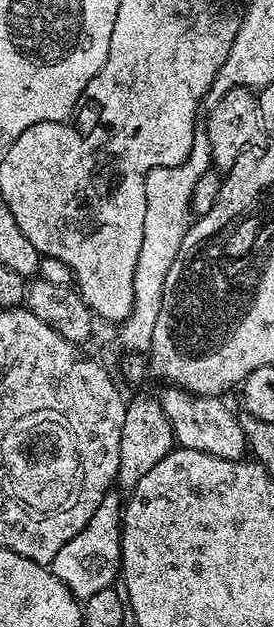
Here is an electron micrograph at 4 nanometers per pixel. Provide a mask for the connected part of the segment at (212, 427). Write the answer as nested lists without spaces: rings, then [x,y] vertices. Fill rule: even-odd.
[[[175,387],[165,388],[164,394],[159,394],[160,406],[164,409],[166,419],[172,425],[172,436],[175,444],[182,449],[193,449],[214,455],[218,459],[230,459],[231,461],[241,460],[249,452],[248,440],[242,431],[242,423],[238,413],[235,413],[230,406],[224,402],[223,396],[198,397],[195,393],[188,393],[185,389]]]

